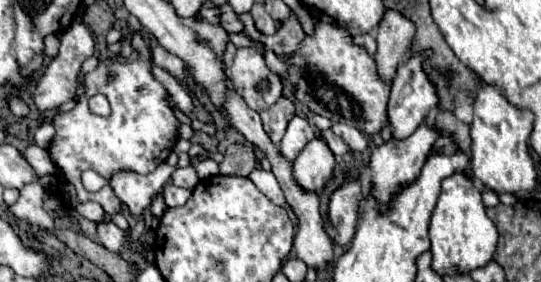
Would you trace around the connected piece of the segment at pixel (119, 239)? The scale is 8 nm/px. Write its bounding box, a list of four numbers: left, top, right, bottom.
[94,222,127,252]

